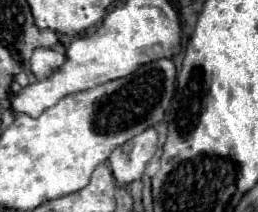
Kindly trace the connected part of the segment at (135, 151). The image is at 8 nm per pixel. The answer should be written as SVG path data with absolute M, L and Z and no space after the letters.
M147 128L143 134L137 134L109 156L109 166L117 182L129 184L143 176L147 162L153 158L157 146L155 128Z

